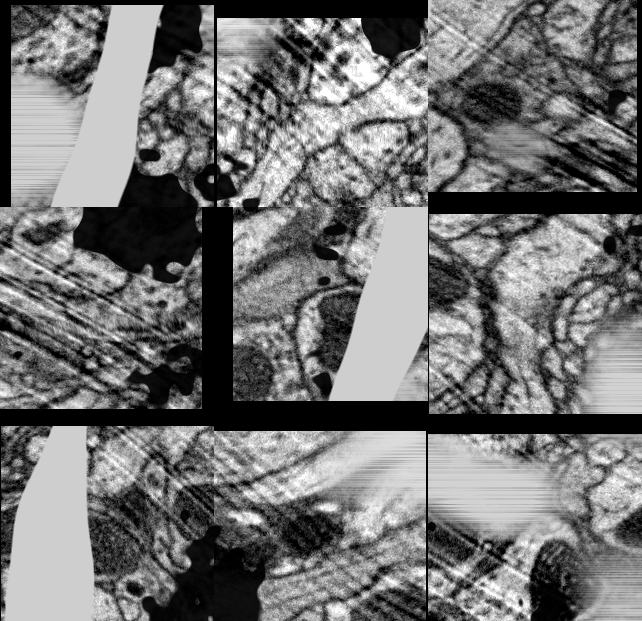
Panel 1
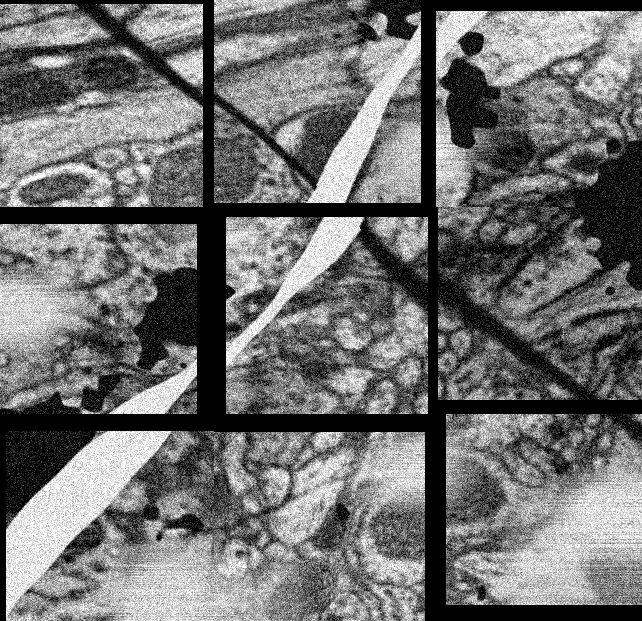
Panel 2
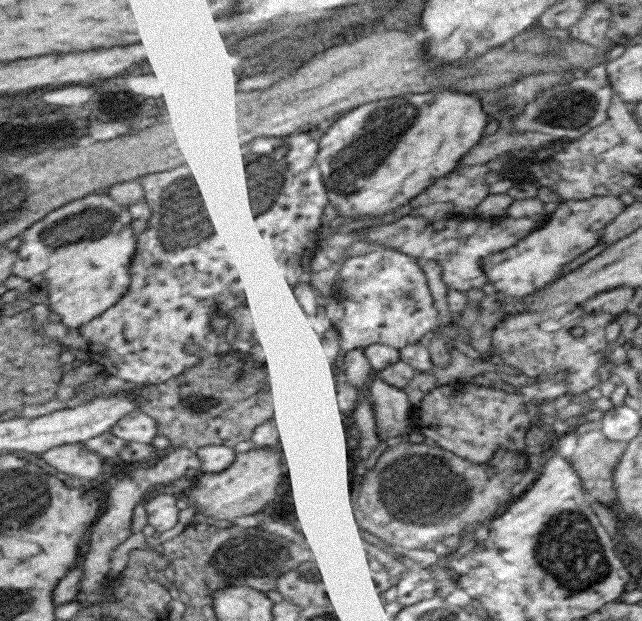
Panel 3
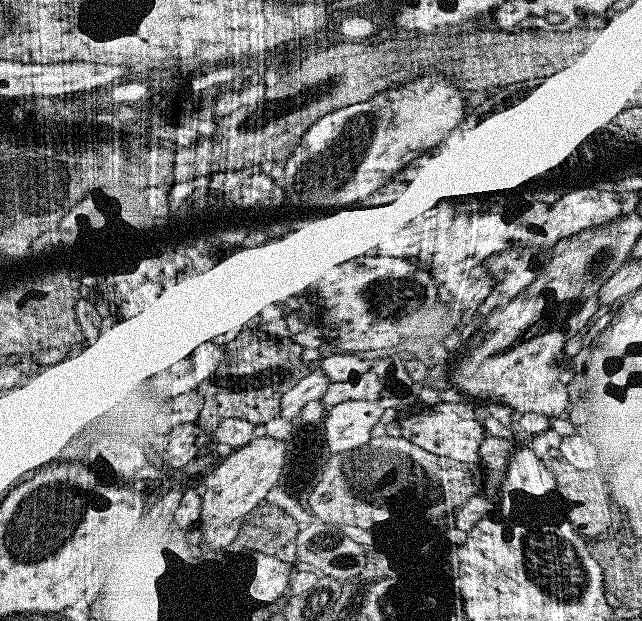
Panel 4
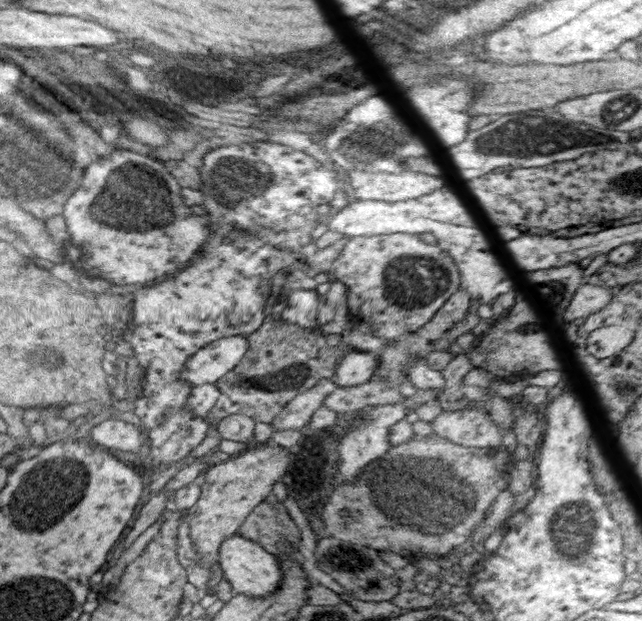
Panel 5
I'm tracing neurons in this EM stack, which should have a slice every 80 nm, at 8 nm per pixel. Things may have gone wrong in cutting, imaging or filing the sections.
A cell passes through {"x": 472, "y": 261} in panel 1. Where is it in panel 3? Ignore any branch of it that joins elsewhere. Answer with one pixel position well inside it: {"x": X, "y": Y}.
{"x": 74, "y": 460}

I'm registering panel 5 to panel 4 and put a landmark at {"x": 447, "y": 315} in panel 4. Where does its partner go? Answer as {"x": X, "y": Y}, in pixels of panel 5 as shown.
{"x": 471, "y": 300}

